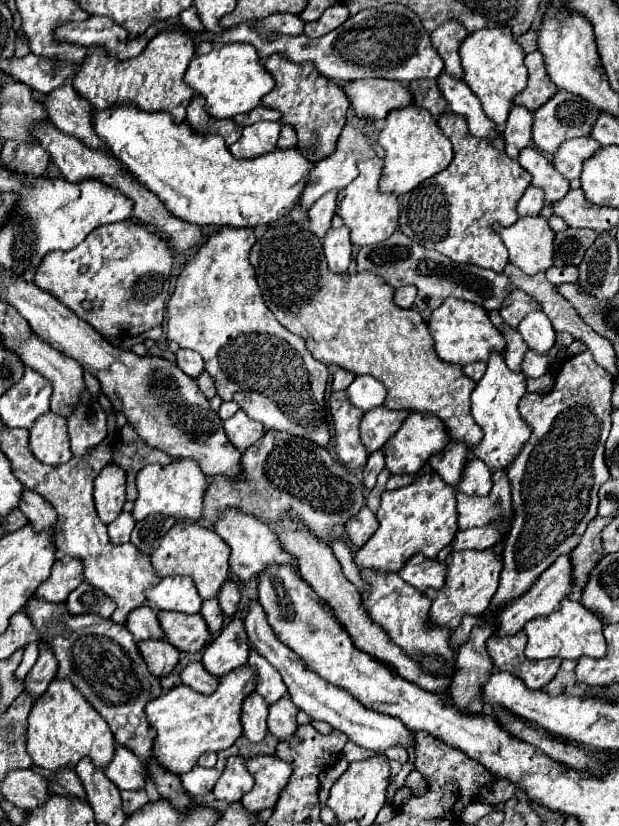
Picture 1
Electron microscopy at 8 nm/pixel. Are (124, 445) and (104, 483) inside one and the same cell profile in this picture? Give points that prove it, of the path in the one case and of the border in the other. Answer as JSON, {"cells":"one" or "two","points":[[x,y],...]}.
{"cells":"two","points":[[112,463],[121,466],[121,468],[124,470],[124,473],[126,473],[126,500]]}

